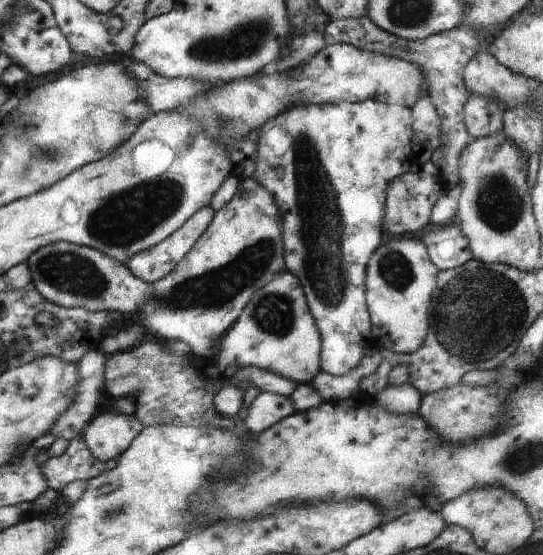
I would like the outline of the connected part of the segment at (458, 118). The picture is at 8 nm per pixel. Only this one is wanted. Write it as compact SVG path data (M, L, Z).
M366 16L354 19L336 18L330 20L324 28L326 46L336 43L350 44L350 46L356 46L356 48L366 50L366 52L400 58L400 60L406 60L406 62L418 66L422 71L422 76L424 76L424 82L428 84L426 88L428 90L427 97L440 116L442 166L439 167L439 170L444 183L451 186L458 185L458 182L460 182L460 178L458 178L458 158L460 158L464 146L475 140L466 132L464 126L464 104L471 95L466 89L462 74L464 74L464 68L470 62L470 58L481 51L482 46L490 44L493 38L474 30L472 26L461 25L422 41L408 41L384 32L382 28L374 26L374 22Z

